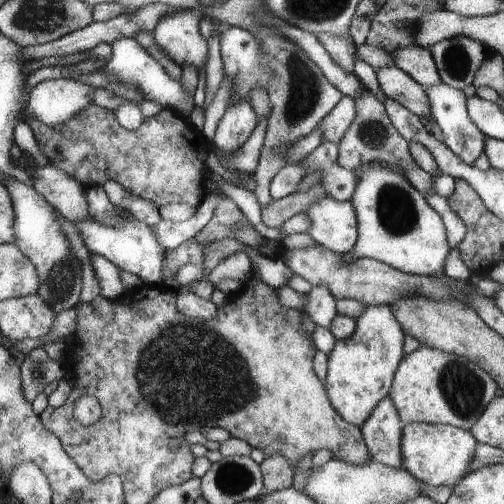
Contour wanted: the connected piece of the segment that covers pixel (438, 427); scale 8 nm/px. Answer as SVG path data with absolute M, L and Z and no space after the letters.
M410 423L403 429L400 452L403 452L402 468L405 468L417 480L430 486L454 487L468 468L472 470L472 460L476 453L477 440L472 431L462 430L447 424Z

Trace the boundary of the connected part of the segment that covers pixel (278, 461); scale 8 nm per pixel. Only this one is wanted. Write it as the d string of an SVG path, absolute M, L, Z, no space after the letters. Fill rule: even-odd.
M274 452L260 464L263 470L263 484L265 492L276 492L292 487L294 478L293 464L290 464L282 454Z

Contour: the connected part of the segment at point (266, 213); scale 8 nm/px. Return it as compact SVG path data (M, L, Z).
M320 182L315 188L300 190L278 200L272 199L266 206L261 207L261 220L270 228L280 228L289 218L306 213L322 196L328 196L328 192Z

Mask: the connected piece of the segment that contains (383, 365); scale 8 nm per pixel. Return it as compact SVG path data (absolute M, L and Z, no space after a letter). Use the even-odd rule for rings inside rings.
M387 304L366 305L364 314L357 318L357 324L356 330L348 338L337 340L332 352L328 354L328 372L325 384L336 412L339 412L348 423L361 427L370 419L380 400L389 396L391 392L395 372L406 355L403 352L403 340L407 334L403 332L402 326L396 320L395 313Z

